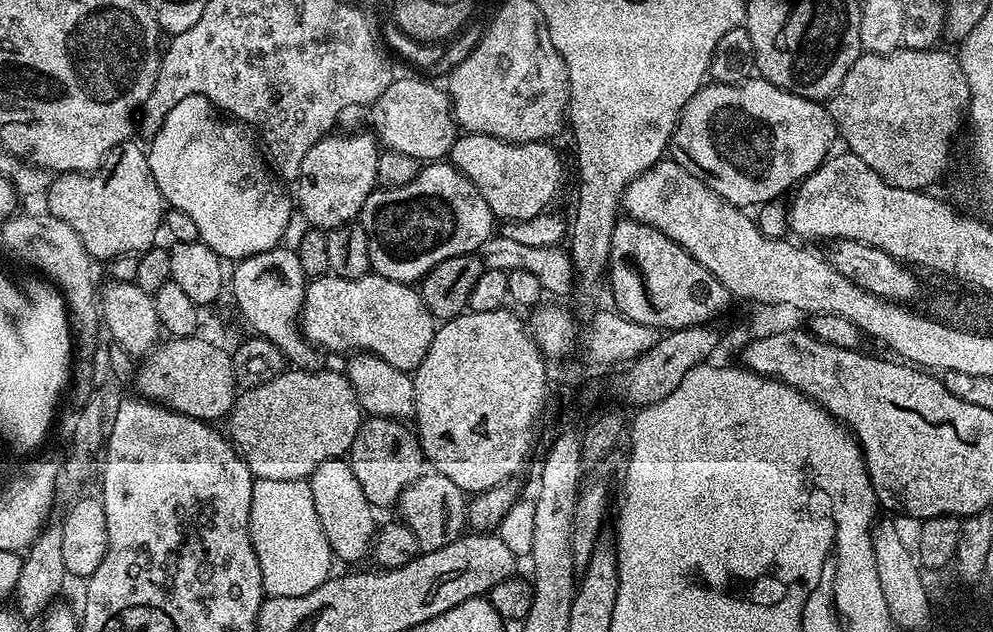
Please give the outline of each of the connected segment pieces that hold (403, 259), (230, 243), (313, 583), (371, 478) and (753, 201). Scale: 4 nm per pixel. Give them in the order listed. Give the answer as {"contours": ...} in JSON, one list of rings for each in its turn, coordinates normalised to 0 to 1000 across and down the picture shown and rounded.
{"contours":[[[[453,256],[428,258],[421,282],[417,282],[417,288],[409,288],[409,294],[380,296],[369,313],[361,353],[369,364],[369,377],[373,383],[375,430],[397,446],[414,451],[426,443],[434,424],[441,421],[441,415],[483,396],[497,367],[497,343],[489,313],[485,313],[477,288],[473,288],[473,282],[466,278]]],[[[188,152],[187,155],[183,155],[183,161],[179,161],[179,168],[175,168],[171,174],[171,180],[167,180],[167,193],[163,193],[159,212],[152,217],[150,228],[153,229],[148,229],[147,234],[149,261],[155,275],[155,288],[159,288],[159,301],[165,310],[166,324],[169,329],[183,332],[183,339],[191,339],[191,356],[194,362],[197,361],[198,369],[196,367],[196,372],[199,375],[201,384],[211,389],[211,396],[216,396],[227,413],[234,411],[233,415],[241,415],[248,410],[249,405],[264,402],[268,396],[279,391],[285,381],[282,378],[285,377],[286,366],[289,364],[290,353],[294,348],[294,329],[296,335],[295,312],[294,316],[290,312],[289,301],[285,297],[287,293],[272,271],[271,261],[268,258],[259,223],[256,220],[256,215],[256,223],[254,223],[253,214],[255,215],[255,210],[249,201],[239,195],[237,188],[225,187],[221,172],[217,171],[205,152]]],[[[258,759],[252,791],[252,845],[270,943],[307,943],[335,910],[334,866],[320,826],[310,759]]],[[[377,658],[364,669],[354,710],[348,723],[356,744],[356,756],[365,767],[365,782],[375,796],[376,805],[391,804],[402,793],[404,782],[429,745],[427,715],[422,695],[406,665]]],[[[758,123],[745,133],[715,130],[706,138],[699,149],[699,155],[695,155],[695,161],[689,169],[689,179],[681,195],[681,204],[677,214],[675,247],[676,252],[683,256],[683,263],[687,263],[692,272],[699,275],[699,282],[703,282],[709,291],[715,294],[729,316],[734,318],[741,328],[756,329],[755,326],[758,326],[759,329],[784,315],[788,310],[785,307],[790,305],[794,297],[795,301],[799,299],[811,280],[822,271],[834,250],[838,237],[836,236],[838,225],[839,222],[841,225],[843,215],[842,196],[839,193],[836,176],[825,160],[808,155],[807,150],[796,149],[768,123]]]]}

